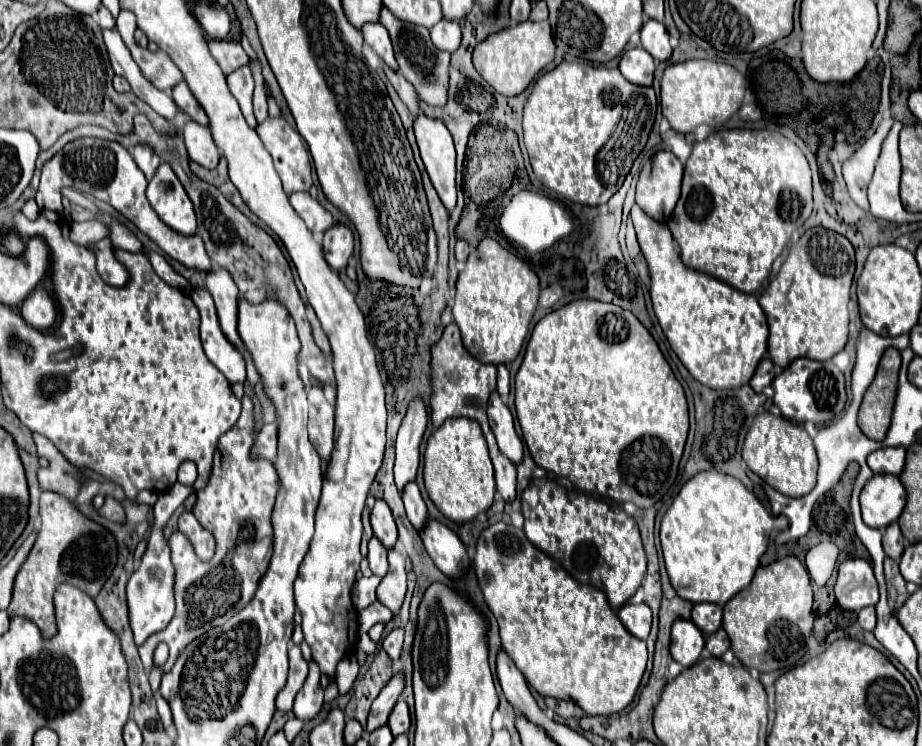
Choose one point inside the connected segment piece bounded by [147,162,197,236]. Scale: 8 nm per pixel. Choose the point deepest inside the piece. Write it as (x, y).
(167, 197)

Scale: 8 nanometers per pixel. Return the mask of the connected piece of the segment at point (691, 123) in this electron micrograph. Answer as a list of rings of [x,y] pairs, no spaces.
[[[687,60],[665,68],[661,78],[661,112],[673,130],[693,132],[697,126],[719,126],[725,124],[743,104],[747,90],[747,78],[729,64],[713,60]]]

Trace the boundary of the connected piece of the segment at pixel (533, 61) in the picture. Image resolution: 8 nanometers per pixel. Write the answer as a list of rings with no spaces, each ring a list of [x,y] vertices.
[[[519,22],[493,34],[485,42],[477,44],[473,52],[473,64],[477,72],[503,96],[521,94],[533,78],[555,58],[555,40],[549,22]]]

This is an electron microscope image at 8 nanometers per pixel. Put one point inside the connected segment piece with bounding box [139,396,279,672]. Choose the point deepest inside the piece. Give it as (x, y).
(236, 505)

